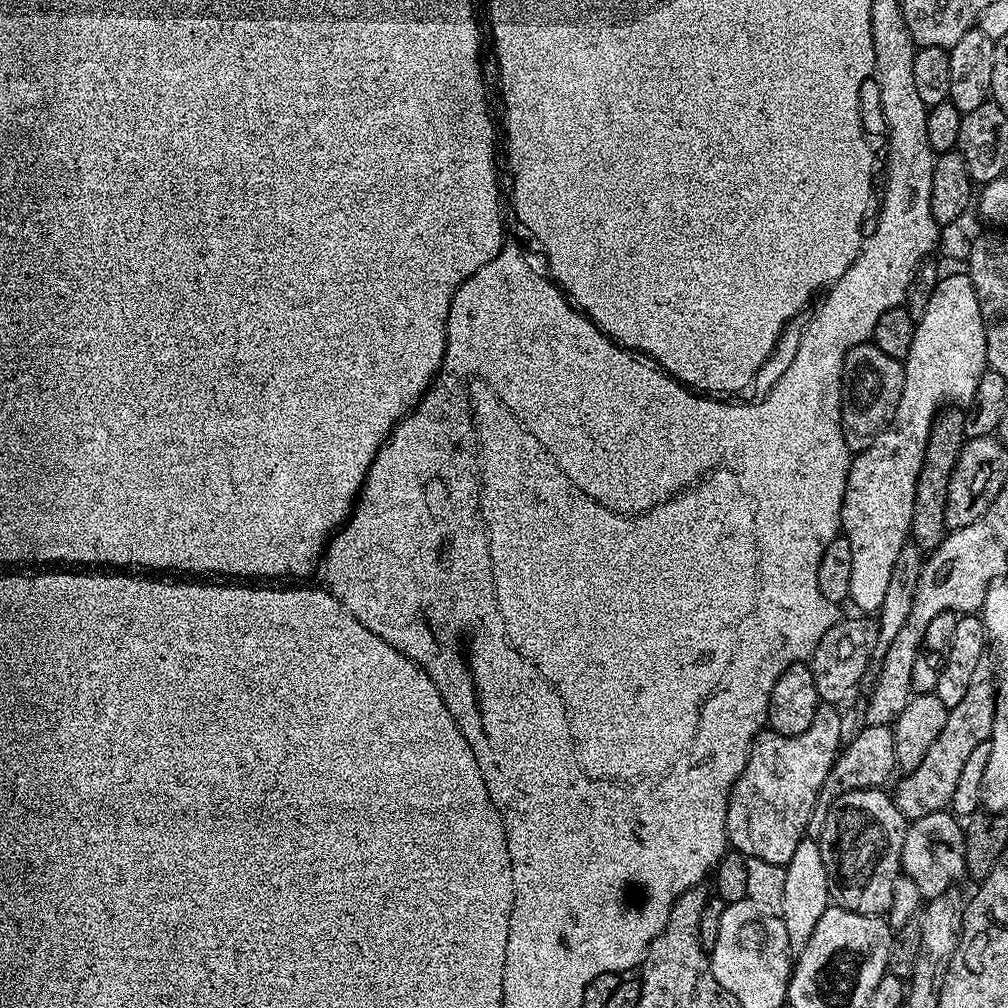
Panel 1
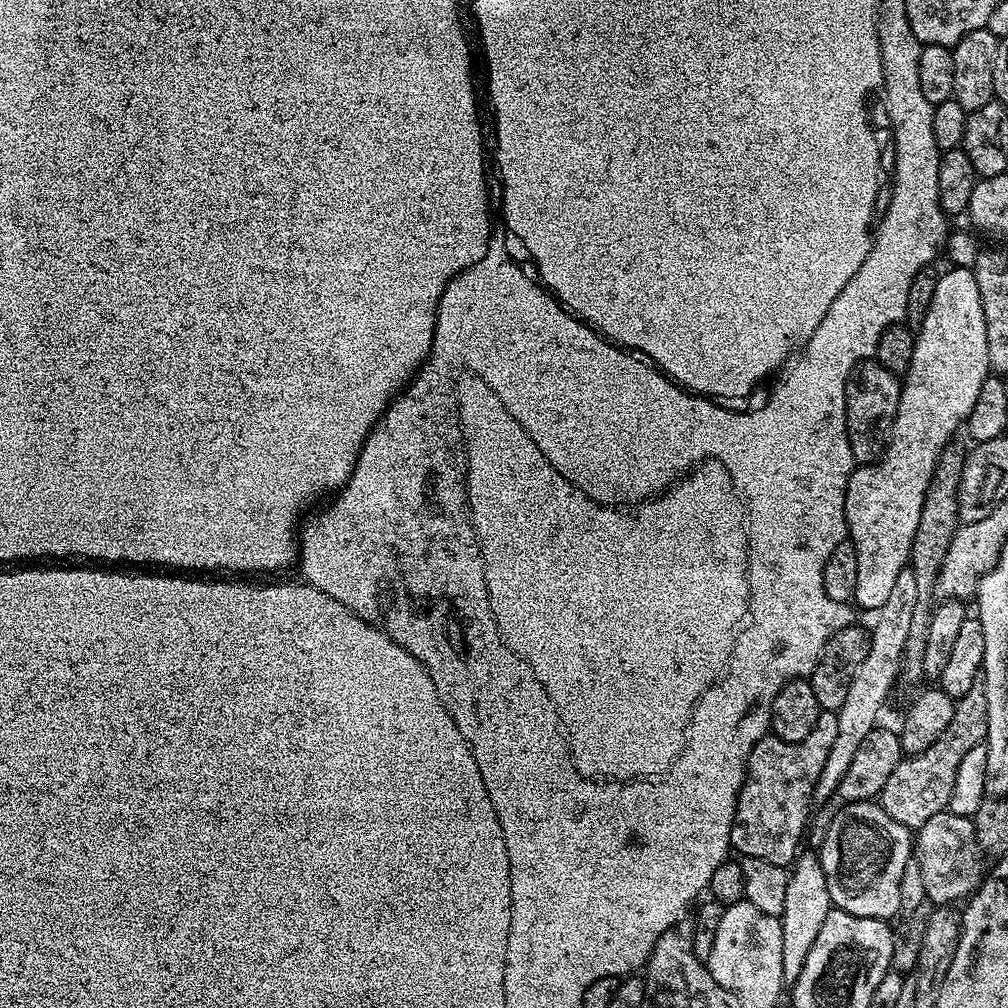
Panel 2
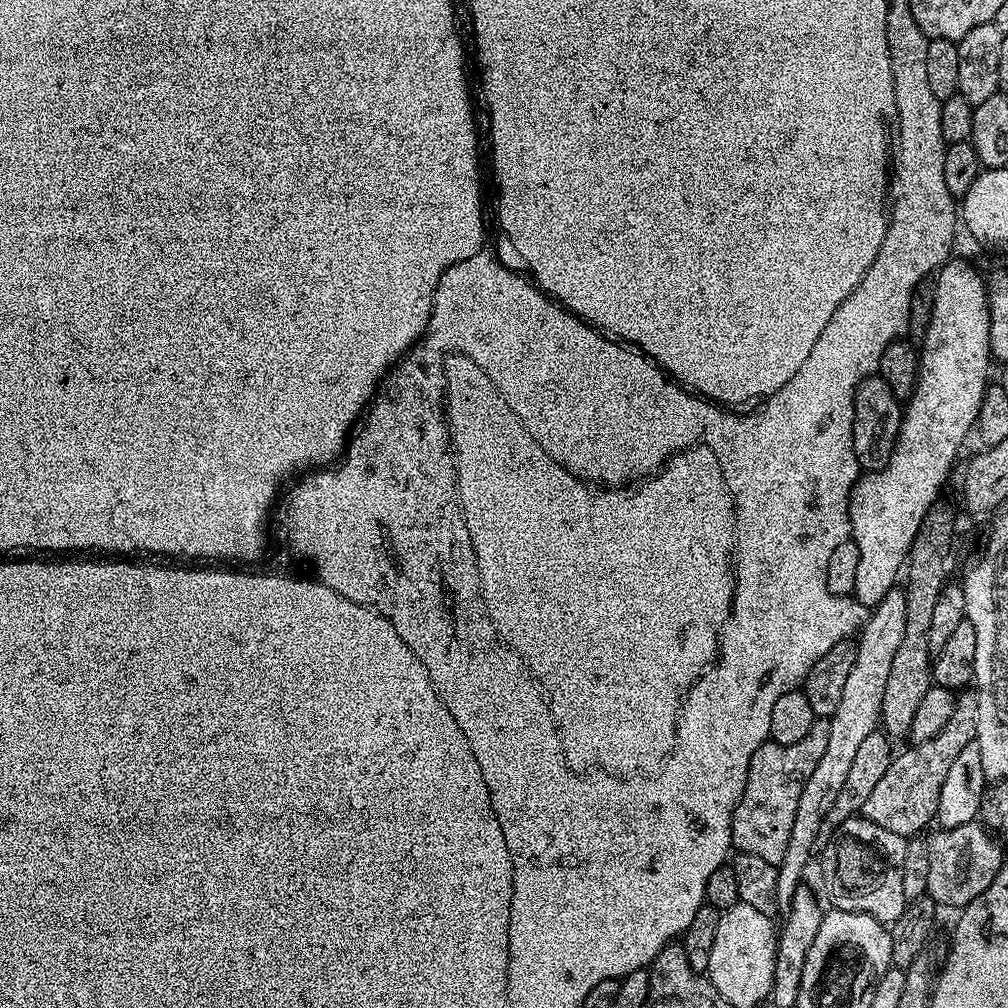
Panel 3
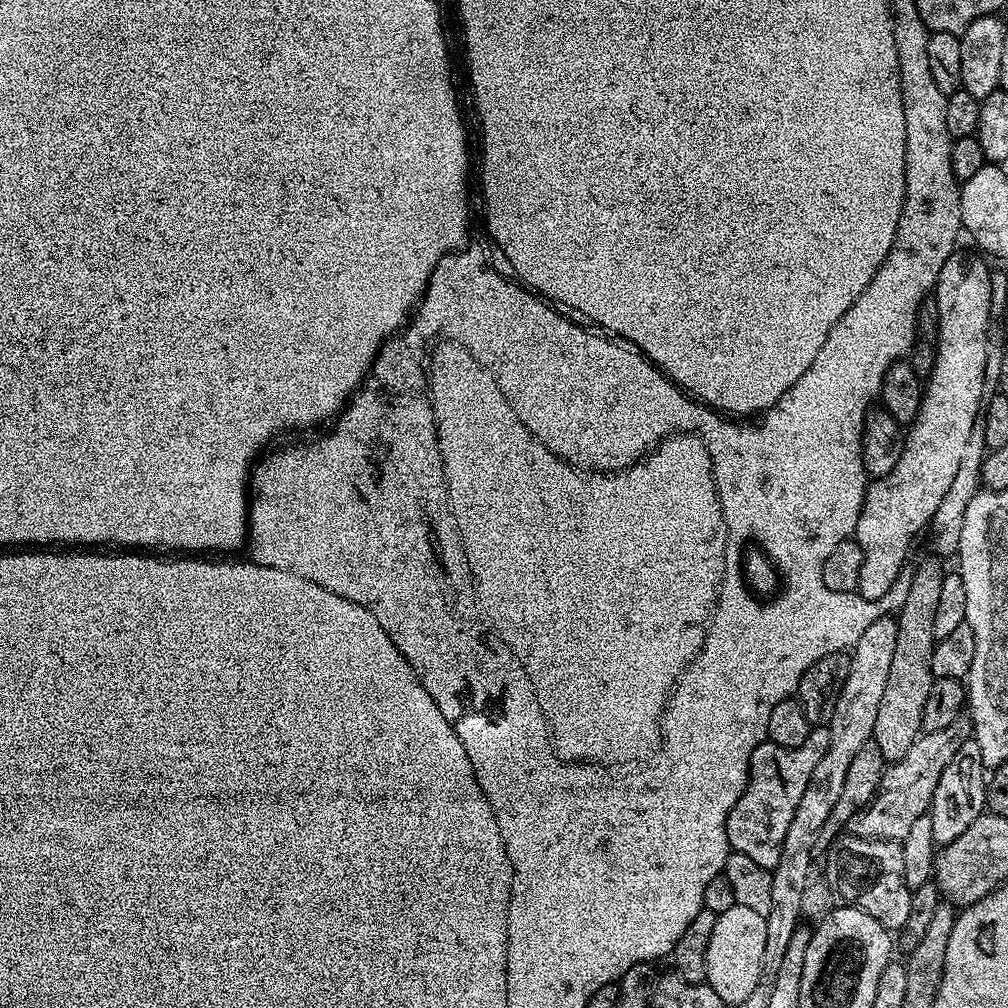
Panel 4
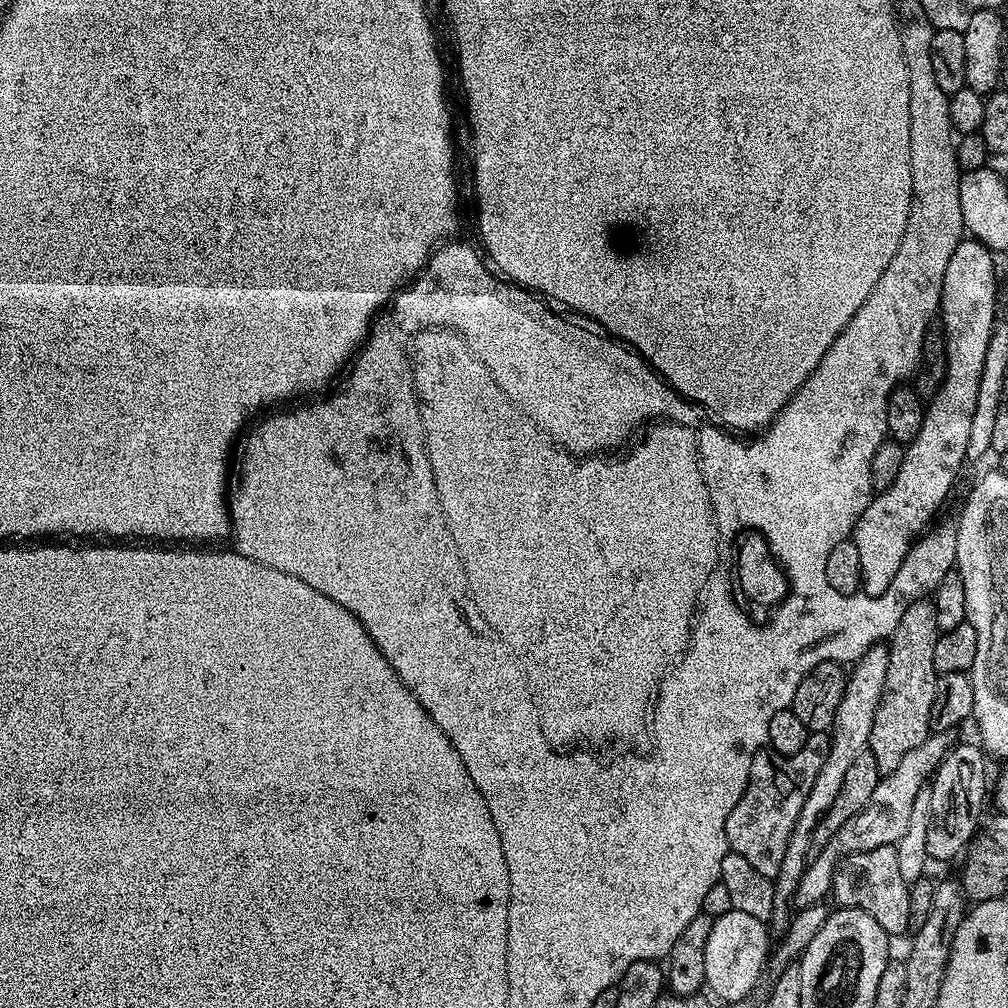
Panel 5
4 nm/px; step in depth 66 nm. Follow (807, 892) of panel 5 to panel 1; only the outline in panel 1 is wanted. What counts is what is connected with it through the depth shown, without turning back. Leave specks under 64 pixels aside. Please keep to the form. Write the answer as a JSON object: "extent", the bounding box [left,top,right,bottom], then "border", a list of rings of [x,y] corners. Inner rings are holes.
{"extent":[894,654,996,822],"border":[[[985,654],[982,662],[974,669],[970,687],[962,702],[958,706],[948,709],[946,726],[942,726],[942,734],[934,738],[934,746],[926,750],[926,758],[918,762],[913,772],[905,772],[895,781],[896,792],[894,799],[898,810],[905,821],[911,822],[918,818],[926,818],[926,814],[945,811],[954,798],[954,790],[958,787],[958,778],[966,766],[970,754],[977,746],[988,744],[994,714],[996,713],[996,677],[994,675],[994,660],[991,655]]]}

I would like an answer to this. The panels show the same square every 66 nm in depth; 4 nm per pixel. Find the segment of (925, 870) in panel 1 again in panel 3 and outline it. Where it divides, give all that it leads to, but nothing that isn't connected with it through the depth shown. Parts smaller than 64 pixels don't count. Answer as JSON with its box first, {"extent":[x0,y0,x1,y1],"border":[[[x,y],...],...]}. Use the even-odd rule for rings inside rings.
{"extent":[926,822,1006,910],"border":[[[979,822],[953,828],[941,827],[939,831],[926,840],[930,860],[927,895],[937,905],[963,910],[994,882],[998,870],[1006,862],[1006,856],[1000,849],[1001,841]]]}

